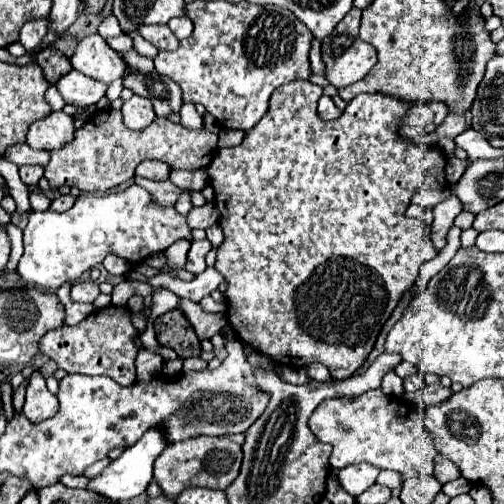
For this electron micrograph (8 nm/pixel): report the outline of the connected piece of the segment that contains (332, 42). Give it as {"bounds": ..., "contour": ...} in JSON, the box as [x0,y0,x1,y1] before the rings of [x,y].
{"bounds":[321,6,377,88],"contour":[[[353,6],[347,12],[347,16],[343,18],[343,22],[339,22],[339,26],[333,30],[331,38],[325,38],[323,46],[321,46],[323,62],[327,66],[327,74],[325,76],[337,88],[345,88],[345,86],[361,80],[377,64],[375,48],[371,48],[367,42],[363,42],[359,38],[359,20],[361,20],[361,10]]]}

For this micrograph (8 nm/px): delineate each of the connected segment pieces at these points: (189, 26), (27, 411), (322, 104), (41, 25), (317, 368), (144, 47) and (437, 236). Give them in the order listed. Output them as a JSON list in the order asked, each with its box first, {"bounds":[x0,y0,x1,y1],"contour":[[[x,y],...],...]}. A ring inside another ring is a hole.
[{"bounds":[169,16,193,40],"contour":[[[181,16],[181,18],[173,18],[173,20],[169,22],[169,28],[171,28],[171,32],[173,32],[179,40],[183,40],[183,38],[189,38],[189,36],[191,36],[191,32],[193,32],[193,22],[191,22],[187,16]]]},{"bounds":[23,370,59,422],"contour":[[[35,370],[29,378],[27,384],[27,396],[25,396],[25,406],[23,406],[23,414],[31,420],[31,422],[41,422],[51,418],[55,412],[59,410],[59,402],[55,398],[55,394],[51,394],[45,386],[45,378],[39,370]]]},{"bounds":[319,96,341,120],"contour":[[[321,96],[319,100],[319,116],[323,120],[335,120],[341,116],[341,110],[333,104],[333,100],[329,96]]]},{"bounds":[19,18,49,52],"contour":[[[45,18],[45,20],[31,20],[31,22],[27,22],[21,28],[19,42],[21,42],[21,46],[27,52],[33,52],[43,42],[43,38],[47,34],[47,22],[49,22],[49,18]]]},{"bounds":[304,363,331,382],"contour":[[[319,363],[304,366],[306,374],[315,381],[324,382],[331,379],[328,369]]]},{"bounds":[129,32,157,58],"contour":[[[131,32],[129,36],[133,38],[133,44],[135,44],[133,48],[135,48],[141,56],[147,56],[147,58],[155,58],[155,56],[157,56],[157,50],[155,50],[147,40],[143,40],[137,32]]]},{"bounds":[431,196,461,250],"contour":[[[457,196],[447,198],[445,202],[437,204],[433,208],[434,220],[431,225],[431,240],[435,244],[437,250],[441,250],[445,246],[445,238],[447,238],[447,230],[451,228],[455,216],[461,212],[461,202],[457,200]]]}]

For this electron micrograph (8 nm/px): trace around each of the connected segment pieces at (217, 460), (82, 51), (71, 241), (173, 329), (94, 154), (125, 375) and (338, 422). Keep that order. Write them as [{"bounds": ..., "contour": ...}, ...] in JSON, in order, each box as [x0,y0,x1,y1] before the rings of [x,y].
[{"bounds":[155,436,241,500],"contour":[[[197,436],[169,444],[155,460],[155,482],[163,490],[163,496],[175,500],[183,490],[193,486],[225,490],[239,474],[241,468],[241,446],[227,438]]]},{"bounds":[71,34,127,84],"contour":[[[99,34],[85,36],[77,44],[71,64],[85,76],[101,80],[105,84],[111,84],[113,80],[121,78],[127,68],[121,54],[111,50],[109,44],[103,38],[99,38]]]},{"bounds":[17,184,191,292],"contour":[[[131,184],[125,190],[107,192],[101,196],[93,196],[93,194],[83,196],[81,194],[75,202],[75,206],[67,212],[51,212],[51,210],[49,212],[31,212],[29,224],[25,226],[25,252],[19,260],[21,266],[17,266],[17,270],[33,286],[55,292],[63,282],[75,280],[85,270],[101,264],[109,252],[115,252],[117,256],[125,258],[127,262],[143,262],[153,252],[159,252],[159,250],[165,252],[179,238],[191,240],[191,228],[185,224],[185,216],[177,214],[175,208],[161,210],[159,206],[155,206],[151,202],[151,196],[147,194],[145,188]]]},{"bounds":[155,308,201,358],"contour":[[[175,308],[175,310],[159,316],[155,320],[155,326],[157,326],[157,340],[161,346],[173,348],[181,358],[191,358],[191,356],[201,354],[199,338],[181,310]]]},{"bounds":[45,110,219,192],"contour":[[[97,110],[87,122],[83,128],[75,130],[75,138],[59,148],[59,150],[53,150],[51,152],[51,160],[45,168],[45,178],[51,182],[51,188],[57,190],[59,186],[77,186],[79,190],[83,192],[107,192],[127,180],[131,180],[135,176],[135,168],[139,162],[143,160],[163,160],[167,162],[171,168],[177,168],[177,170],[199,170],[199,168],[207,168],[211,164],[211,158],[217,154],[219,146],[217,146],[217,140],[219,136],[209,132],[209,130],[189,130],[181,124],[175,124],[167,118],[159,118],[159,120],[153,120],[151,126],[135,132],[135,130],[129,130],[123,120],[121,120],[121,110]]]},{"bounds":[39,306,139,386],"contour":[[[107,306],[103,310],[93,310],[75,326],[47,332],[39,342],[39,352],[53,358],[57,366],[69,374],[101,374],[113,378],[121,386],[131,386],[135,384],[135,358],[139,352],[135,346],[137,336],[139,332],[131,322],[131,310],[125,306]]]},{"bounds":[309,390,435,480],"contour":[[[369,390],[363,396],[355,400],[341,400],[331,398],[323,400],[315,414],[309,420],[311,432],[321,440],[329,442],[333,446],[331,452],[331,466],[333,468],[345,468],[349,464],[359,462],[371,462],[379,468],[397,470],[403,474],[403,480],[413,476],[427,476],[433,474],[433,460],[435,460],[435,448],[431,446],[429,434],[423,430],[423,418],[421,408],[415,406],[415,418],[413,418],[413,406],[411,402],[403,402],[397,398],[397,402],[377,390]]]}]

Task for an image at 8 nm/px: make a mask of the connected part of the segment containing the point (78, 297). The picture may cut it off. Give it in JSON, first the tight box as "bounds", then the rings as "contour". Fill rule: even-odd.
{"bounds":[71,282,99,302],"contour":[[[77,282],[71,288],[73,302],[95,302],[97,296],[99,296],[99,288],[95,282]]]}

